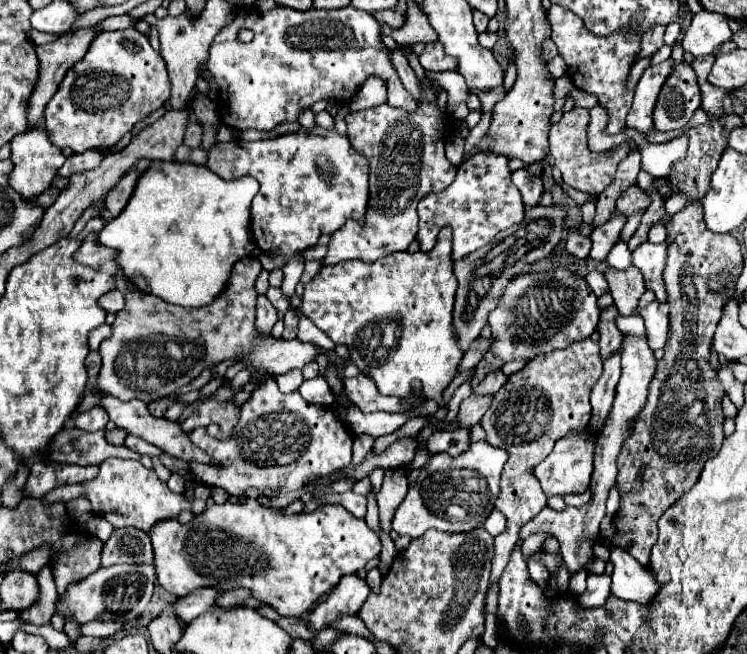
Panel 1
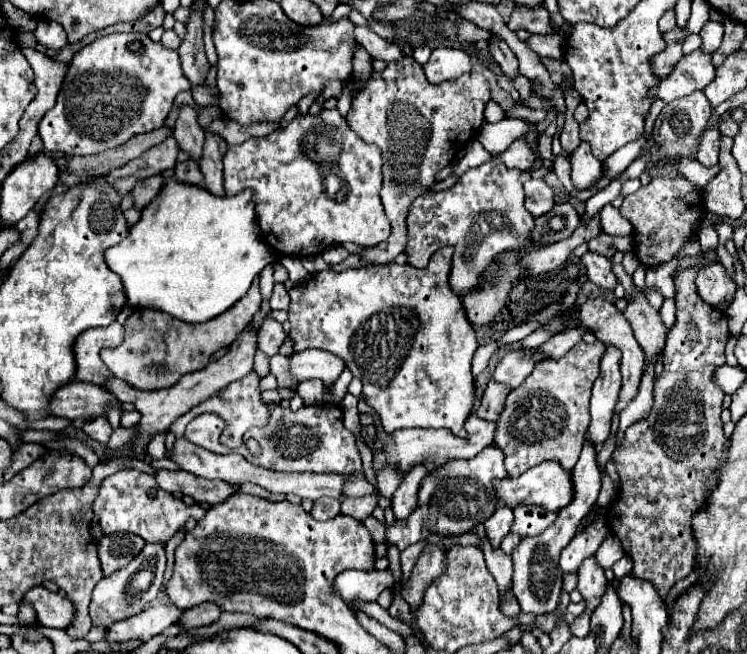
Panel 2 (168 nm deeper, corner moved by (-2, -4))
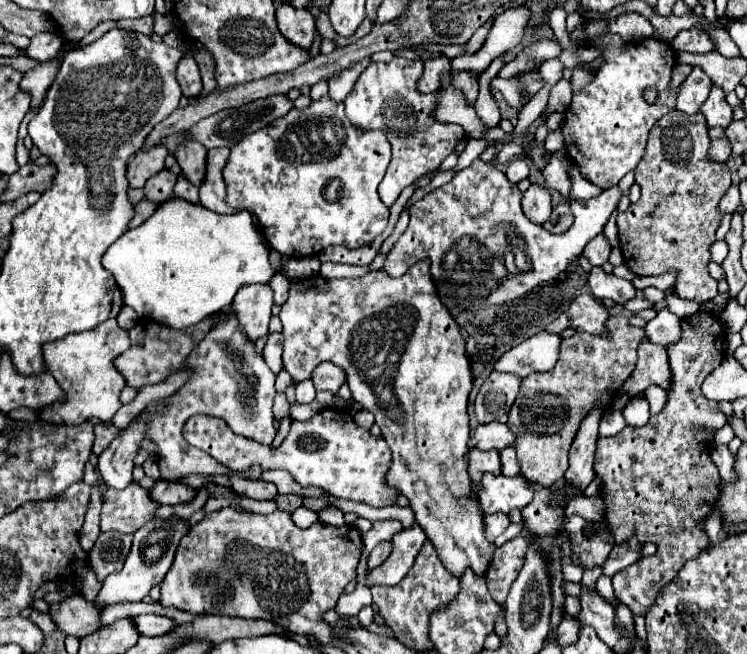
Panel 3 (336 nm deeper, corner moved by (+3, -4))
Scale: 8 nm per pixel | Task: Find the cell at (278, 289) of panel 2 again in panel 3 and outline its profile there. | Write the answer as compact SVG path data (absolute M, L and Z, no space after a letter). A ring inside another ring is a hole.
M275 273L273 279L269 281L269 287L275 293L275 305L283 305L287 299L287 291L289 291L289 279L283 273Z

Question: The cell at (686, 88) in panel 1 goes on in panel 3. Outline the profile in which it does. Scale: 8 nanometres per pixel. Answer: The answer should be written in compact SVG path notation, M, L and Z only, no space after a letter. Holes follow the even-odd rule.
M669 111L669 115L661 117L647 141L645 155L635 169L635 181L641 187L641 199L629 205L627 211L617 215L619 227L619 243L625 257L625 265L637 275L661 275L665 271L677 271L675 291L681 299L689 299L695 303L705 303L717 295L717 281L709 275L707 263L711 261L709 245L715 241L715 231L719 227L721 215L717 211L719 199L731 185L729 169L725 163L713 163L707 159L709 149L709 135L707 123L703 115L685 115L683 111Z

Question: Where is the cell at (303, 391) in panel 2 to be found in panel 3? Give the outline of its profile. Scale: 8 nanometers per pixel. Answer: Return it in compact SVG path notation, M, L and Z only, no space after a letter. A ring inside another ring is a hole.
M305 379L305 383L297 383L297 403L311 403L315 399L315 387L311 379Z

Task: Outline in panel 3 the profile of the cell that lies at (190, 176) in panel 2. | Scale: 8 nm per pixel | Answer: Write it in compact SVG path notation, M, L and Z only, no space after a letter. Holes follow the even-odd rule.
M183 175L177 177L177 183L175 183L175 191L173 191L175 197L181 197L181 199L187 199L191 203L199 203L199 189L189 183L189 179L185 179Z

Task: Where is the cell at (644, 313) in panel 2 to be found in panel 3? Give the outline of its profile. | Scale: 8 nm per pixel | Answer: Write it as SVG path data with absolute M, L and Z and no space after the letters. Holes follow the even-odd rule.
M645 337L641 341L641 347L637 349L637 353L639 353L637 367L635 367L633 375L621 387L625 395L621 395L621 391L617 391L617 395L613 395L613 399L611 399L611 409L615 409L615 411L621 411L631 397L635 397L637 393L643 393L653 383L663 389L669 387L671 371L669 371L665 347L657 347L657 343L649 343L649 339Z

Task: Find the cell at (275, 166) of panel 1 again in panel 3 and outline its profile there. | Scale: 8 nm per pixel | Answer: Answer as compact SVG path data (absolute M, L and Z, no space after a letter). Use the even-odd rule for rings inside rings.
M313 103L313 105L309 105L309 107L303 109L303 111L291 109L291 111L283 117L283 121L281 121L281 119L273 121L269 127L263 127L261 131L255 131L253 135L247 135L245 139L241 139L241 143L237 143L237 145L231 149L231 155L229 155L227 165L225 165L225 169L223 169L223 179L225 185L227 185L227 199L225 199L225 201L227 201L227 204L232 208L251 211L251 213L259 219L259 225L261 225L261 229L263 229L263 237L267 239L269 247L275 249L275 251L279 251L279 253L285 255L285 257L309 257L309 255L317 255L317 253L321 253L321 251L323 251L325 247L329 247L329 245L343 245L343 247L349 247L349 249L359 249L359 247L363 247L363 245L369 245L369 243L371 243L375 237L379 237L379 235L385 231L385 227L387 227L389 209L381 203L381 199L379 199L379 195L377 195L377 187L379 187L379 183L381 183L381 179L383 179L383 175L385 175L385 169L387 169L387 165L389 165L389 159L391 159L391 145L389 145L389 141L387 141L387 137L385 137L383 131L361 131L361 129L353 127L353 125L349 123L349 119L345 117L341 103L333 103L333 105L323 105L323 103L315 105L315 103ZM299 139L333 139L333 147L323 147L323 157L317 157L319 151L309 151L309 149L303 145L303 141L299 141ZM289 159L327 159L327 161L321 161L321 163L293 163L293 161L289 161ZM333 181L339 181L339 191L337 191L337 197L335 197L335 199L329 199L329 197L327 197L327 191L329 191L329 185L331 185Z

